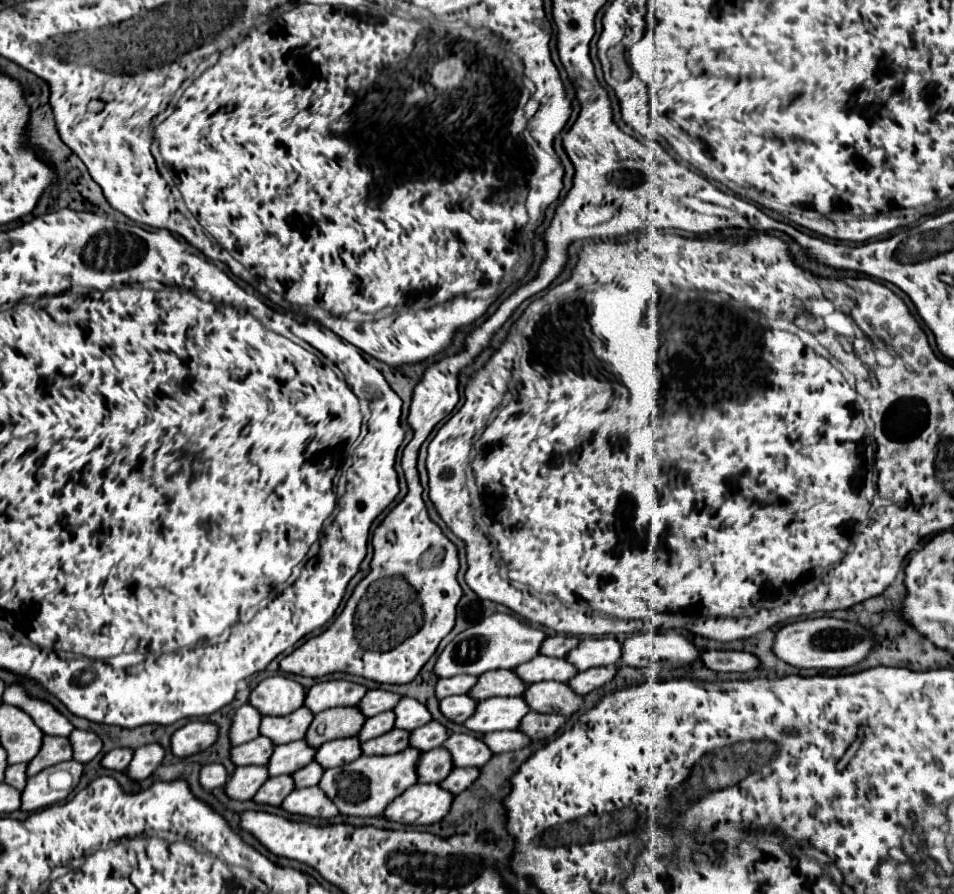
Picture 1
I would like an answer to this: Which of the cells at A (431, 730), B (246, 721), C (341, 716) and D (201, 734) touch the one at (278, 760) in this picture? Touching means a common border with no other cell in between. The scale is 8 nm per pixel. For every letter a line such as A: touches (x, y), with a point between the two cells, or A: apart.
A: apart
B: apart
C: touches (310, 744)
D: apart

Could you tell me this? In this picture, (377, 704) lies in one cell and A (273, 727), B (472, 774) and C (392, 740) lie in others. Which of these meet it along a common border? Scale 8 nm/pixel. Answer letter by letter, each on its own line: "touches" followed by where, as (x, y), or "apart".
A: apart
B: apart
C: apart

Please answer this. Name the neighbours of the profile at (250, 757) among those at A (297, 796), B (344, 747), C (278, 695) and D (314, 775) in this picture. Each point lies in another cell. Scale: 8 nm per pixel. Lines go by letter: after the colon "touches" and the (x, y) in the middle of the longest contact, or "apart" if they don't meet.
A: apart
B: apart
C: apart
D: apart

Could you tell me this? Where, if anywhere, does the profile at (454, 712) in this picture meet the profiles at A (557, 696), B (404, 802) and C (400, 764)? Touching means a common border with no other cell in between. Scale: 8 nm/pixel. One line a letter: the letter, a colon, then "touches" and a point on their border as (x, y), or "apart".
A: apart
B: apart
C: apart

